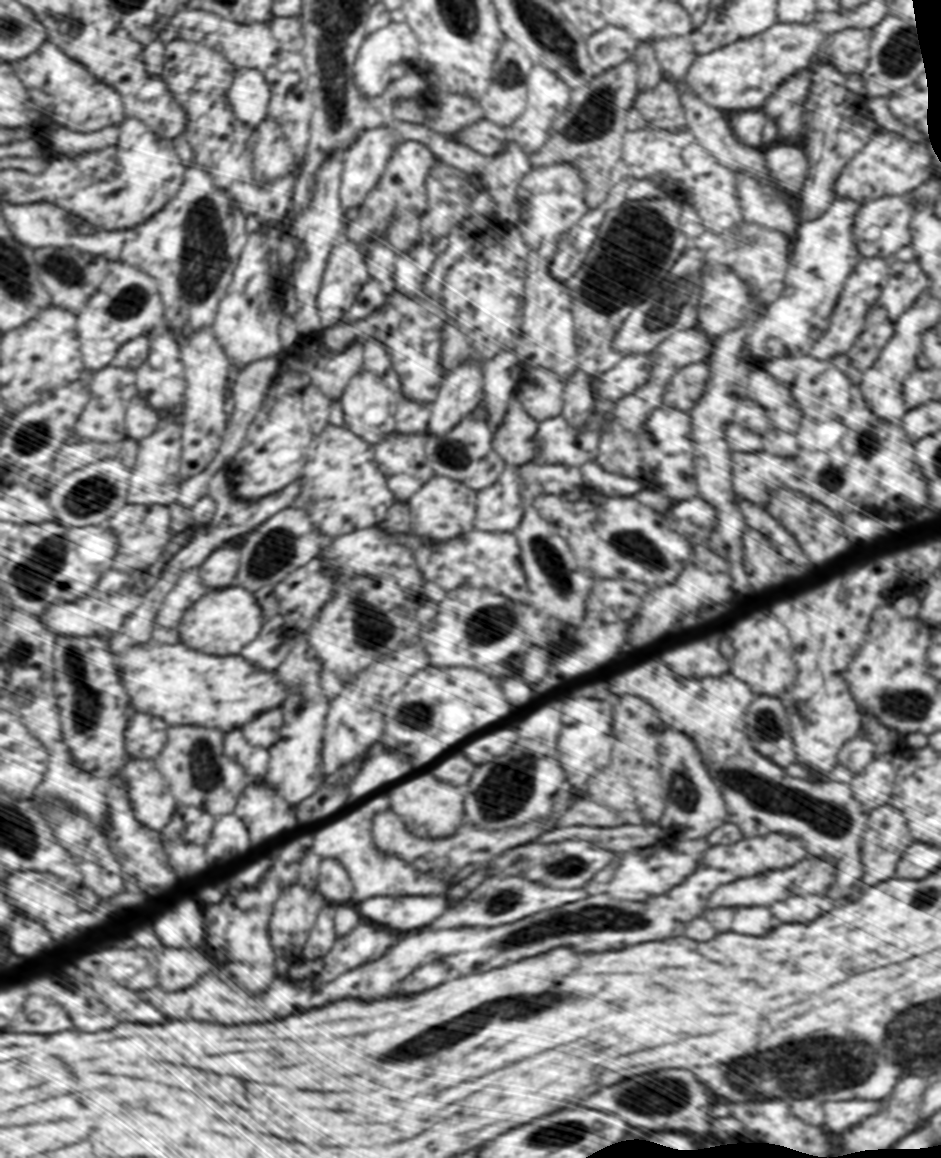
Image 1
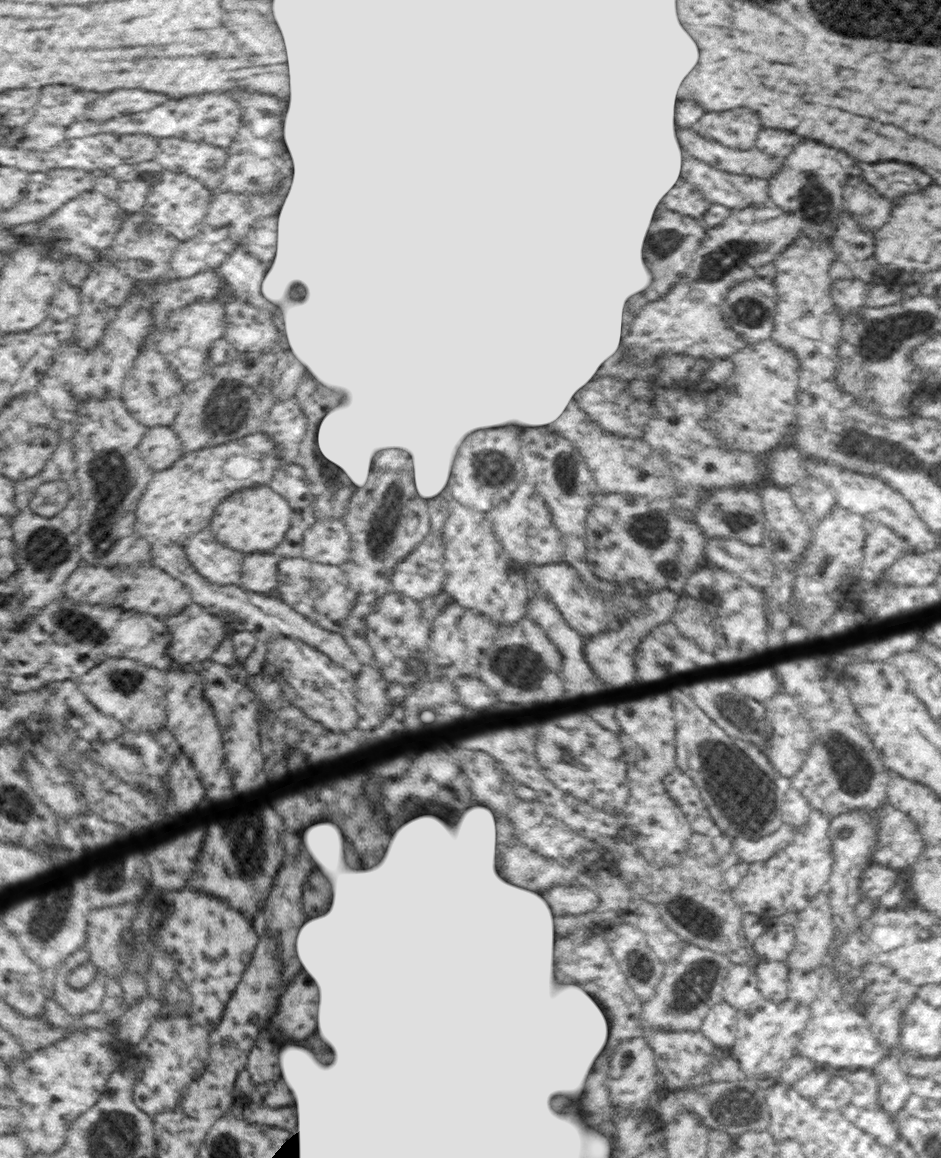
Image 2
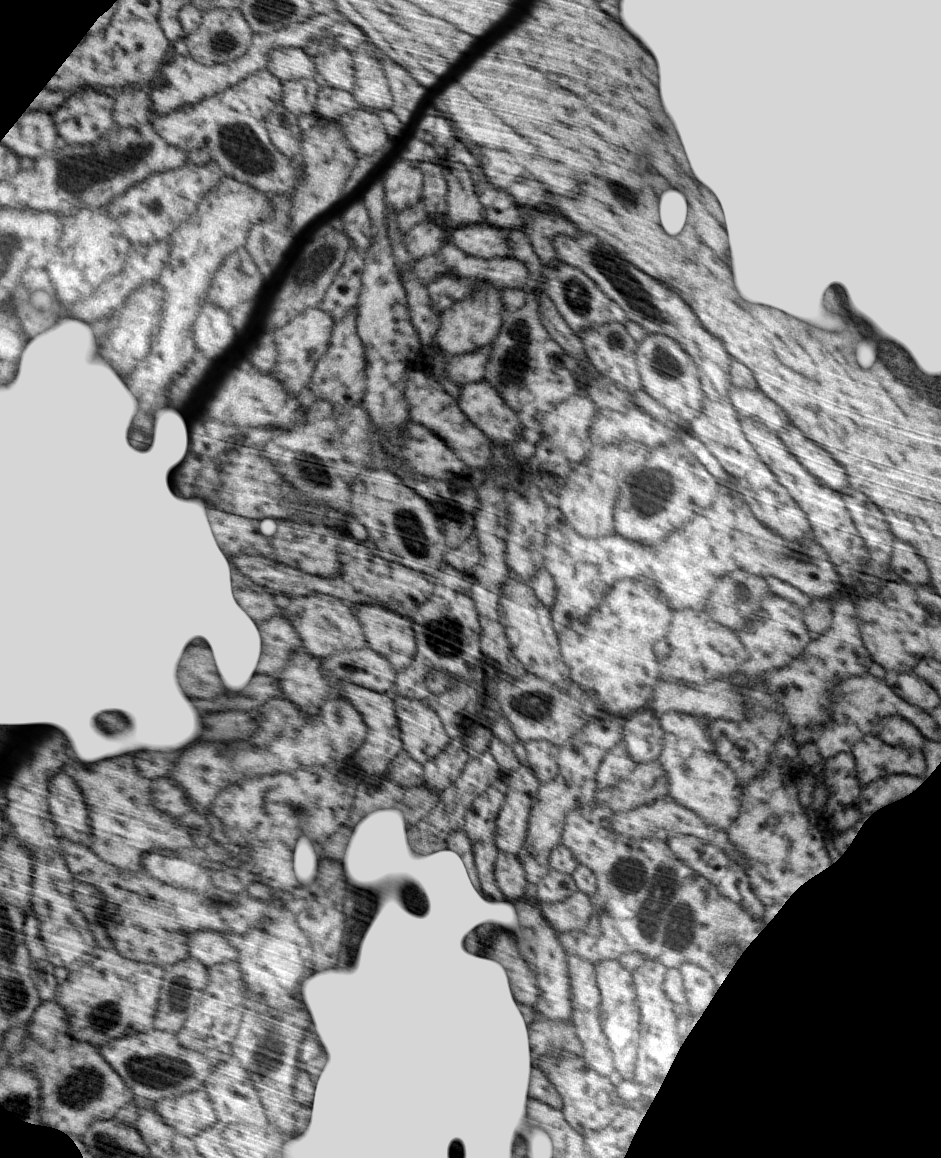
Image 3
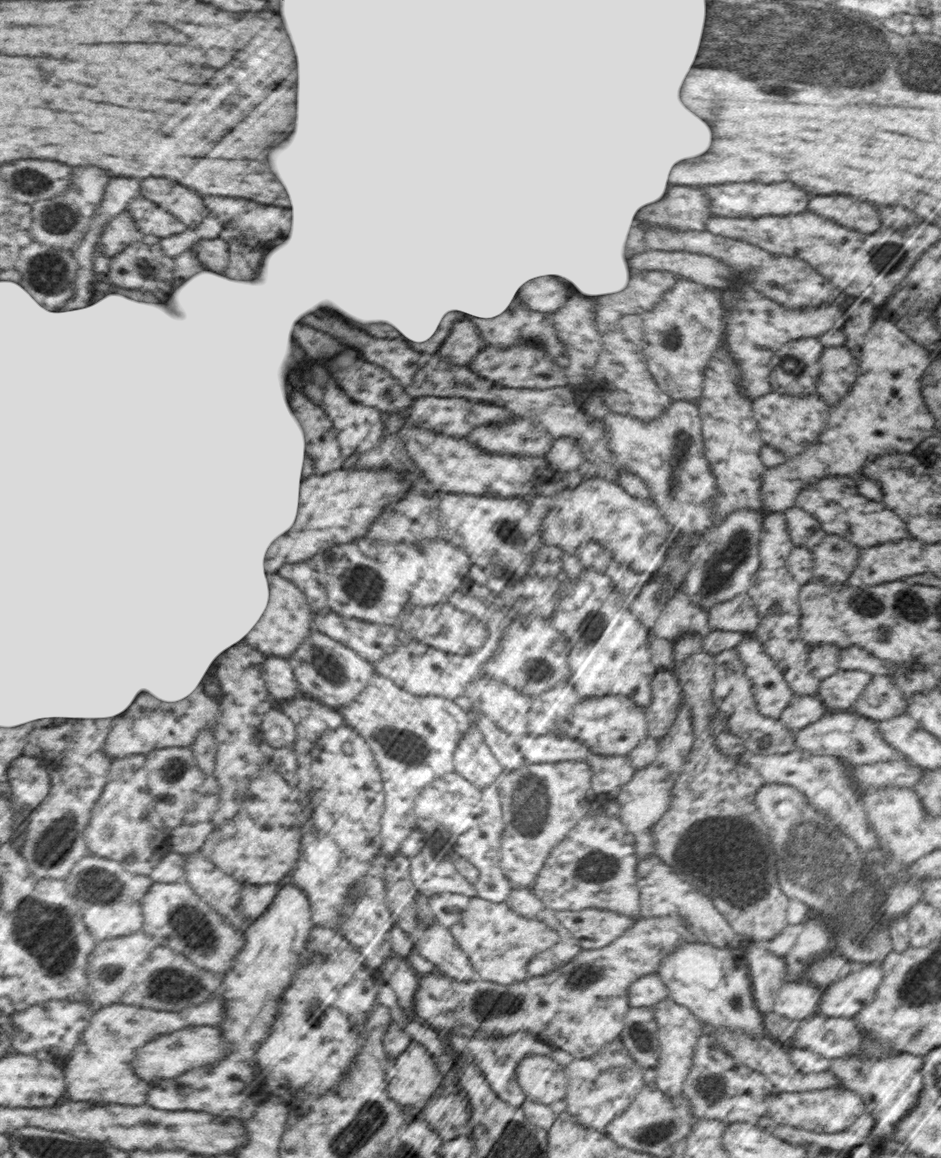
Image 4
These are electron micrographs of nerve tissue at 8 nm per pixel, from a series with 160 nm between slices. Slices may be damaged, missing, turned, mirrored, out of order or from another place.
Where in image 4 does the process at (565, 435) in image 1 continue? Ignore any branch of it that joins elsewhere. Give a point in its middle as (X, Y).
(612, 726)

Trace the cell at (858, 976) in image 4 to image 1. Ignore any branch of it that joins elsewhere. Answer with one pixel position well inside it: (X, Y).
(748, 126)

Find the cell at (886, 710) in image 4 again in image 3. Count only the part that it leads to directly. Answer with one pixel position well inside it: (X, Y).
(573, 915)

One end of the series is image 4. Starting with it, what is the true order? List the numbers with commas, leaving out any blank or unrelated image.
4, 3, 1, 2

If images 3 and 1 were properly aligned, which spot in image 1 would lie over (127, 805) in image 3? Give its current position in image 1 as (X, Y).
(390, 220)

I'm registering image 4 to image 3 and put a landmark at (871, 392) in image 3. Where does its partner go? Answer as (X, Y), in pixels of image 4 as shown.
(780, 105)

